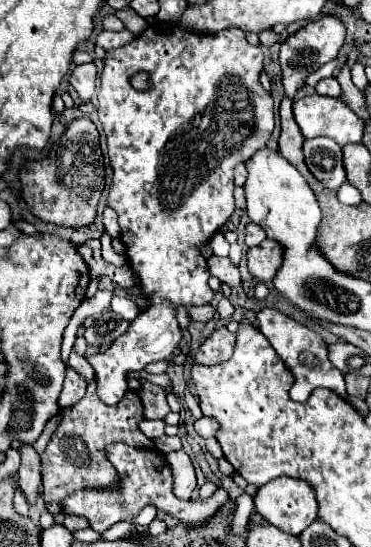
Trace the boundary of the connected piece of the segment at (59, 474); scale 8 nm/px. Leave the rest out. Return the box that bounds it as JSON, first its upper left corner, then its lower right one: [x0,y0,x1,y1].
[41,383,157,505]

